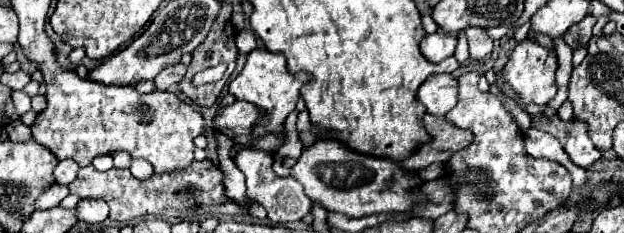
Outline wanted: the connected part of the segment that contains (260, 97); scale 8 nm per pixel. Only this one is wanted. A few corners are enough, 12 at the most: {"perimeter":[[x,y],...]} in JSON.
{"perimeter":[[256,49],[230,93],[262,111],[254,137],[284,131],[304,73]]}

